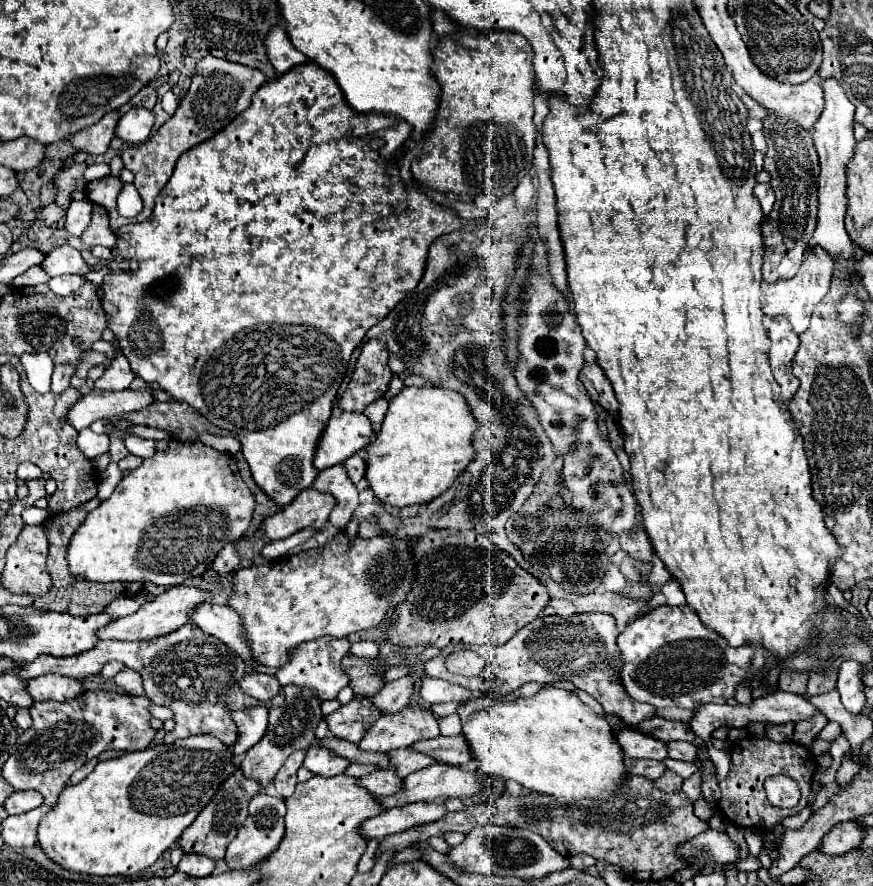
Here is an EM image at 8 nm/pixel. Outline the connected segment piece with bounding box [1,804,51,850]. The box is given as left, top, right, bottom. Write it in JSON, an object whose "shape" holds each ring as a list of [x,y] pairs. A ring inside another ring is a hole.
{"shape":[[[41,804],[39,808],[19,814],[19,816],[7,816],[3,820],[3,840],[5,846],[19,850],[19,848],[29,848],[37,844],[37,826],[39,820],[49,812],[51,808]]]}

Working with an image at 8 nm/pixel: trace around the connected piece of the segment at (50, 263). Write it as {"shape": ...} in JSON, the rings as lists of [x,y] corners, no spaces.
{"shape":[[[63,244],[53,248],[45,260],[41,262],[41,268],[49,274],[49,276],[61,276],[61,274],[79,274],[85,276],[91,268],[89,264],[81,258],[79,250]]]}

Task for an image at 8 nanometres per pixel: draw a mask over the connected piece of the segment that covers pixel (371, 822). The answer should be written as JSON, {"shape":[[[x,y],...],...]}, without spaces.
{"shape":[[[415,802],[415,804],[405,804],[401,808],[391,808],[383,810],[381,814],[367,818],[361,826],[359,832],[363,838],[377,838],[383,840],[389,834],[403,832],[405,828],[435,822],[447,814],[447,808],[443,804],[435,802]]]}

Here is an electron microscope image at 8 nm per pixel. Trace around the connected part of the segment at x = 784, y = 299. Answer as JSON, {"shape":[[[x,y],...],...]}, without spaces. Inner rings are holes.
{"shape":[[[805,250],[801,268],[799,268],[799,272],[793,278],[777,280],[777,282],[765,286],[762,301],[765,316],[773,318],[777,314],[783,314],[783,316],[789,318],[795,334],[805,332],[809,328],[809,316],[811,316],[813,306],[817,302],[821,302],[821,298],[829,290],[831,274],[833,274],[833,260],[829,260],[829,256],[825,256],[825,252],[813,252],[813,256],[809,256],[809,250]]]}

